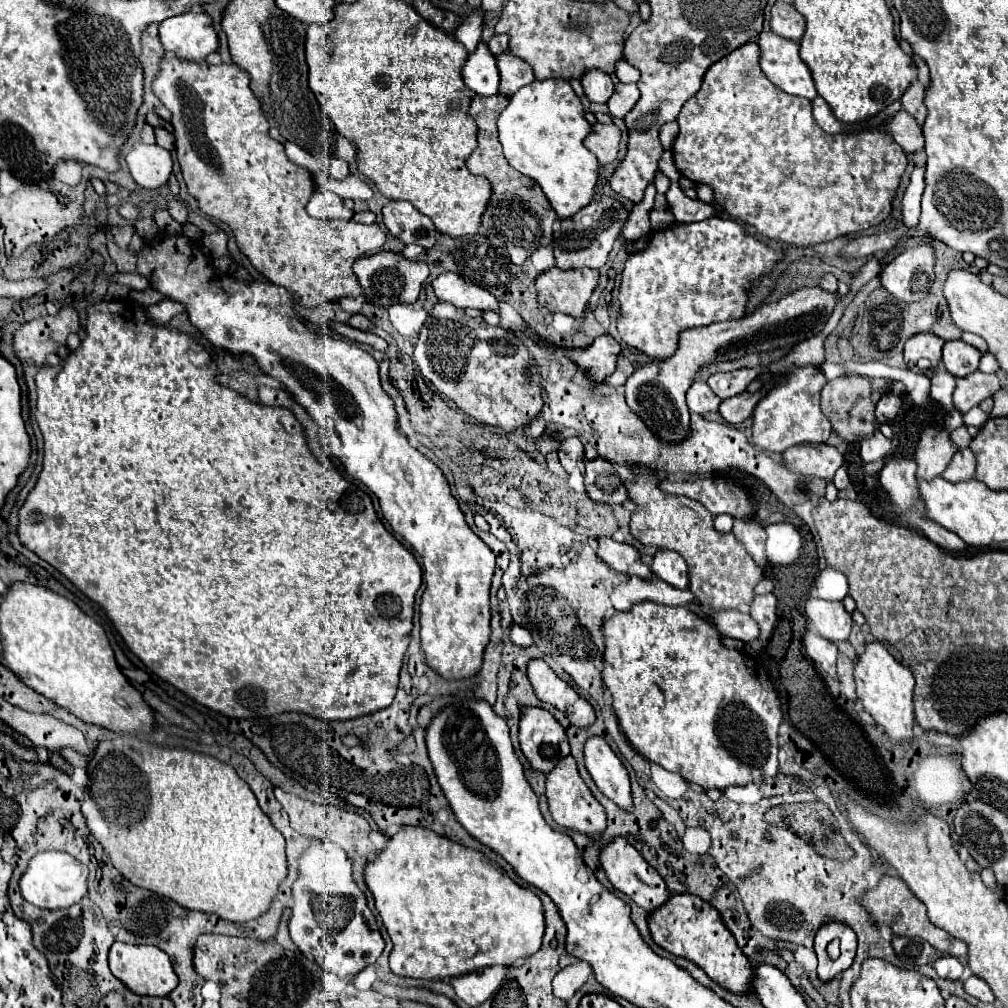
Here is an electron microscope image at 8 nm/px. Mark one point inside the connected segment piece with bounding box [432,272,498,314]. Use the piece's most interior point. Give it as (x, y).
(448, 287)

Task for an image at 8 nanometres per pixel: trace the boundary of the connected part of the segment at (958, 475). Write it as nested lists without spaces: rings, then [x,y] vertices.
[[[970,448],[966,450],[958,450],[952,458],[952,462],[948,464],[948,468],[942,472],[942,478],[948,482],[964,482],[964,480],[972,480],[976,472],[976,456]]]

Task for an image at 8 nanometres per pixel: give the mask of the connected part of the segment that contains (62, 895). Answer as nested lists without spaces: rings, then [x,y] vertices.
[[[58,850],[40,852],[30,860],[28,870],[22,876],[20,892],[26,902],[40,908],[48,908],[48,910],[70,908],[72,904],[80,902],[88,894],[88,874],[90,874],[88,866],[66,852],[58,852]]]

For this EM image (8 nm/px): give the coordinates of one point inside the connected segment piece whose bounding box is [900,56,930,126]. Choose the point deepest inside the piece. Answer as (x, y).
(912, 100)

